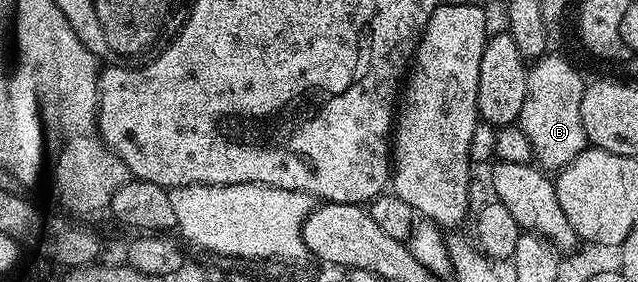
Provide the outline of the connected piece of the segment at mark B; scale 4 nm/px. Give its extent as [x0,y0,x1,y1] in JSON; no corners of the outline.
[519,52,587,172]

